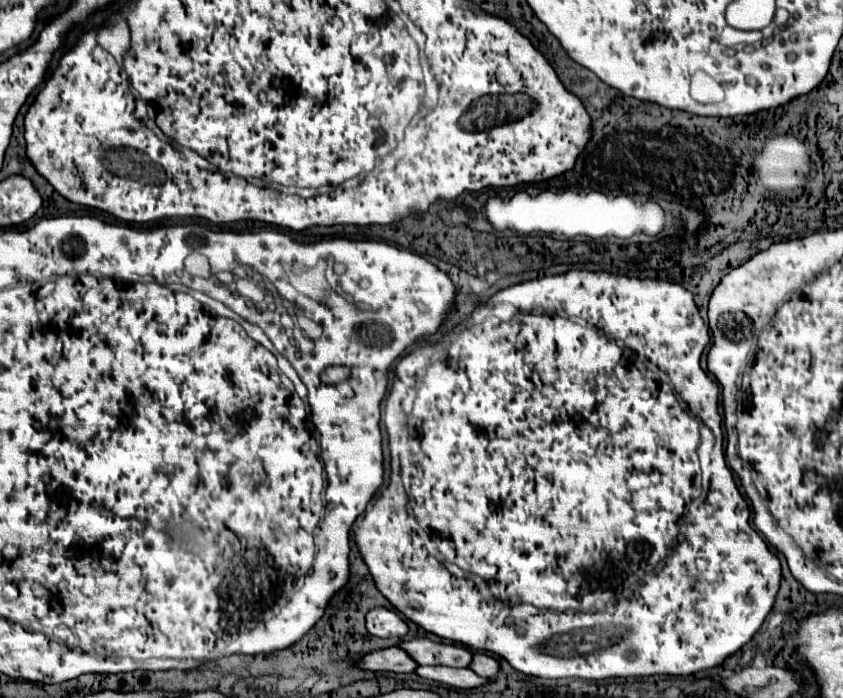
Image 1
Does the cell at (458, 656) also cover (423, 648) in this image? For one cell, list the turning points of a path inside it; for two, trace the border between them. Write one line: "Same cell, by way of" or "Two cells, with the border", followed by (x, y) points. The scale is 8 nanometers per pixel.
Same cell, by way of (446, 651)

